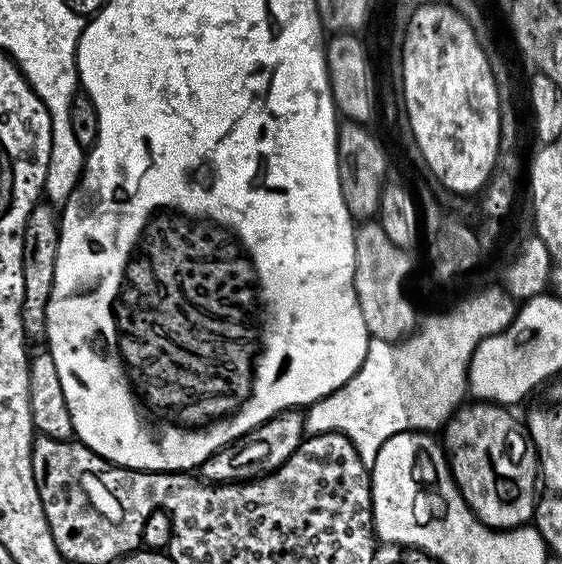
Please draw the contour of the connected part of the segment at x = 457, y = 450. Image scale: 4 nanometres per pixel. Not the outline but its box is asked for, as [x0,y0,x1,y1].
[446,405,537,531]

